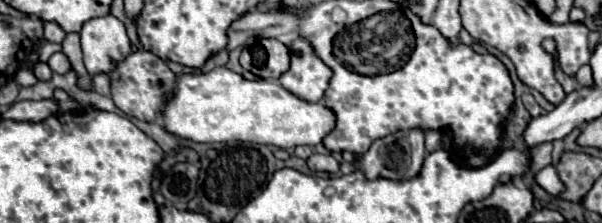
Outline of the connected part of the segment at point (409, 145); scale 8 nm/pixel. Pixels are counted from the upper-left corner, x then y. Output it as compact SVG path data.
M397 130L379 138L361 156L361 170L369 180L375 178L415 178L425 160L425 130Z

